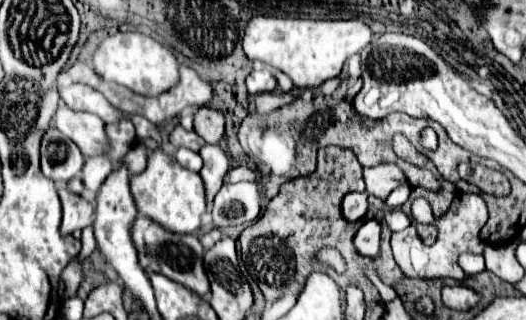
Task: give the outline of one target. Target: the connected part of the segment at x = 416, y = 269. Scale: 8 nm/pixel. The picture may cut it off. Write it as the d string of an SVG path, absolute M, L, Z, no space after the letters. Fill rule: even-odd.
M458 192L450 204L450 210L434 220L434 226L438 230L438 238L432 246L422 244L418 238L418 232L414 226L408 226L400 232L392 234L392 252L396 258L396 264L402 268L406 276L432 276L432 278L454 278L464 280L464 272L458 266L458 256L464 252L482 254L484 242L480 240L480 230L488 220L488 208L480 194L472 192Z

